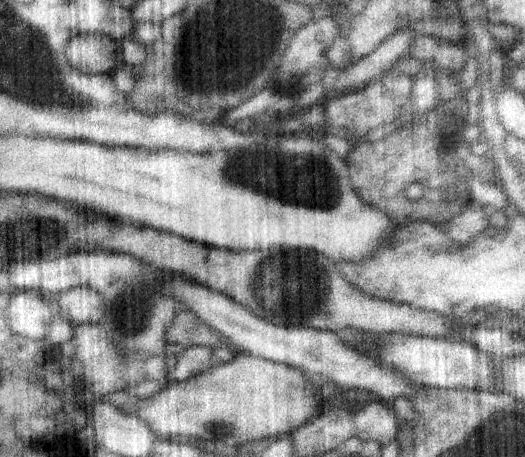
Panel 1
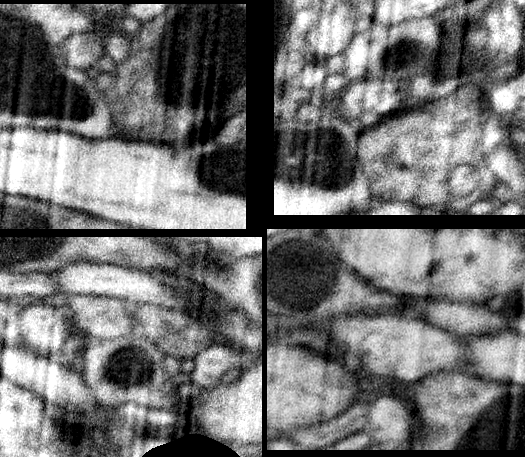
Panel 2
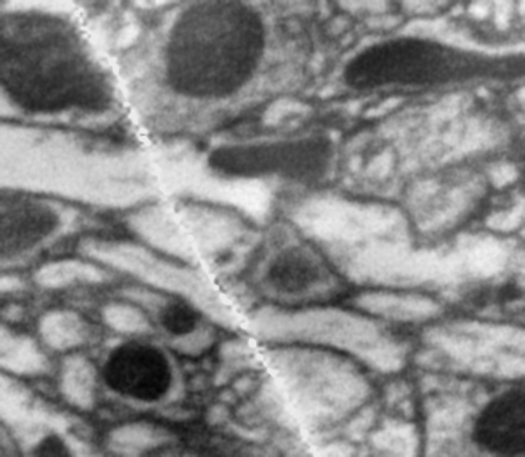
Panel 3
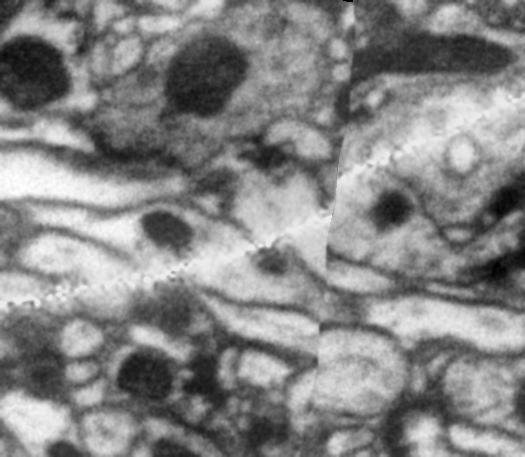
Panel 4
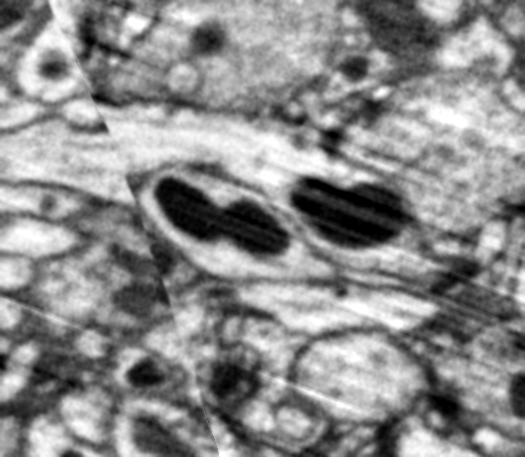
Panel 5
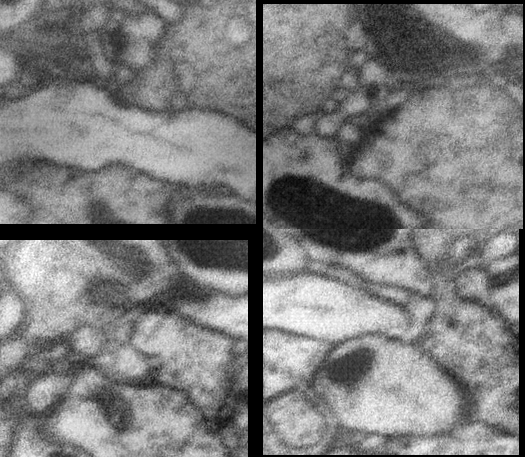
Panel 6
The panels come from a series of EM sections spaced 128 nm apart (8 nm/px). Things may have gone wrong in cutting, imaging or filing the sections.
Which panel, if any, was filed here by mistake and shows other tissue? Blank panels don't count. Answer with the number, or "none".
none

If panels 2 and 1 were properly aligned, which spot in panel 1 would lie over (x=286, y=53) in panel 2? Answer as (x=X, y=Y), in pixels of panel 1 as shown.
(x=275, y=67)

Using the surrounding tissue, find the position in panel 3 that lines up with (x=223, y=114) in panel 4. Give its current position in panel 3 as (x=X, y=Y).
(x=230, y=88)

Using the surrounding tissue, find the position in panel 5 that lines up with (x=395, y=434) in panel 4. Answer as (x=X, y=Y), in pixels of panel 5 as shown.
(x=379, y=440)

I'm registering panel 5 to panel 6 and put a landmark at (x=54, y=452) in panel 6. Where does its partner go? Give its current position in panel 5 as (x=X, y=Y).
(x=74, y=455)

